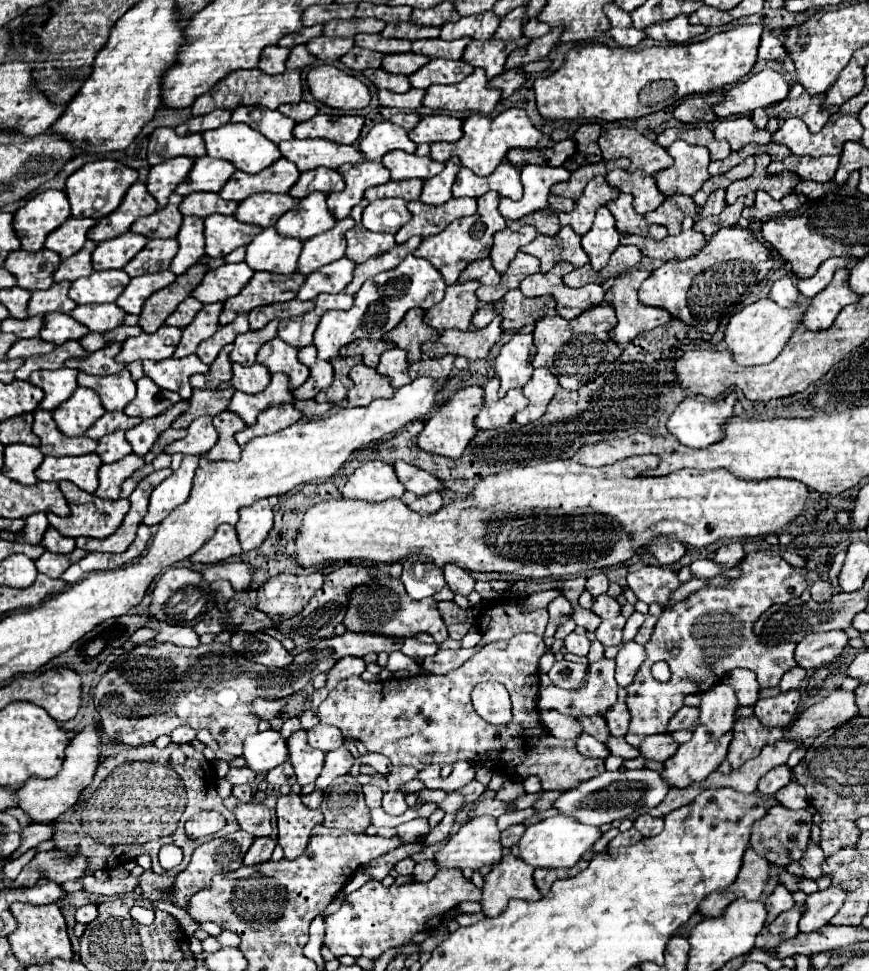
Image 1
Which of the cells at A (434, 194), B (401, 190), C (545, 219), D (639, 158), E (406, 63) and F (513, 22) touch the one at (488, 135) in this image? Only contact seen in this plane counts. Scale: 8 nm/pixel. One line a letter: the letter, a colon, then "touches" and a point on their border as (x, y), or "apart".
A: touches (457, 158)
B: apart
C: apart
D: apart
E: apart
F: apart

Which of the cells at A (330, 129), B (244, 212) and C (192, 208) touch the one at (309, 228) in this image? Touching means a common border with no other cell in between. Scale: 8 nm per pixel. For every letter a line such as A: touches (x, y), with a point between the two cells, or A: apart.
A: apart
B: touches (286, 212)
C: apart

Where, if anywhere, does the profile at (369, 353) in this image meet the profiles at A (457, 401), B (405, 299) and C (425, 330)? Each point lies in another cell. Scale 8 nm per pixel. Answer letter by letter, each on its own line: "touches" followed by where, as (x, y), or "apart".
A: apart
B: touches (356, 340)
C: touches (389, 340)

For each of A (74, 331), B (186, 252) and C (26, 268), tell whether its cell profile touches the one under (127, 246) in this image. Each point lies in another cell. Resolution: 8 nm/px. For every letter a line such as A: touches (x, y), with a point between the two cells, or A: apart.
A: apart
B: apart
C: apart

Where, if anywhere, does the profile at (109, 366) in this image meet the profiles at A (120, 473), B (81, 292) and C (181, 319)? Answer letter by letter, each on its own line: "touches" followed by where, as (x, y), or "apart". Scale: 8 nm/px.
A: apart
B: apart
C: apart

